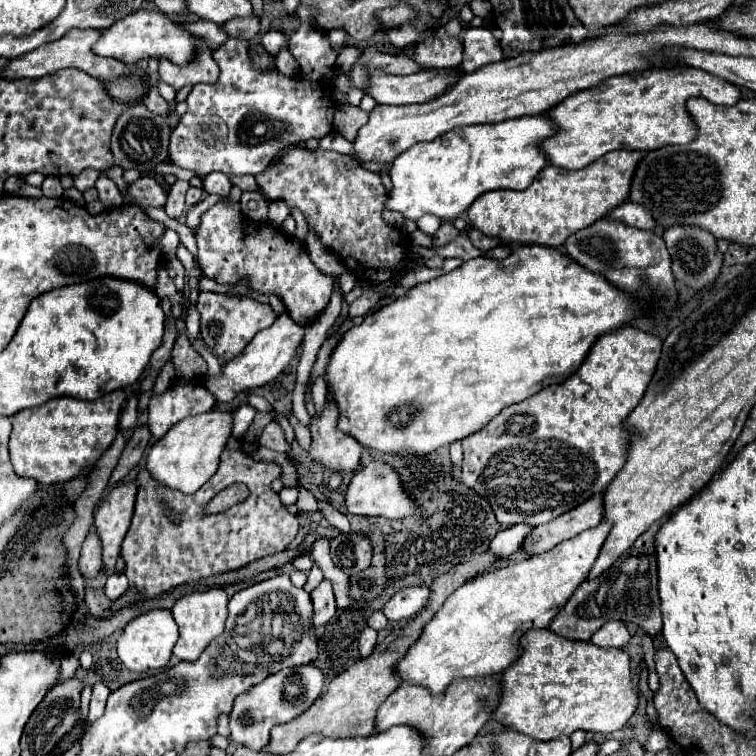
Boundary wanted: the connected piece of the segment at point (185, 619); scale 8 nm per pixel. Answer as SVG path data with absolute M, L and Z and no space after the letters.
M214 588L214 590L206 590L206 592L194 592L194 594L188 594L184 598L180 598L174 608L172 608L172 614L174 614L174 620L180 628L180 638L174 646L174 656L178 660L198 660L198 656L204 652L204 648L224 632L224 622L228 618L228 596L224 590L220 588Z

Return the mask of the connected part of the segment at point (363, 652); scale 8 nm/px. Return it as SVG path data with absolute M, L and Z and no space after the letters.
M364 628L362 634L360 634L360 640L358 640L358 652L362 658L368 658L372 654L376 646L376 630L374 628Z

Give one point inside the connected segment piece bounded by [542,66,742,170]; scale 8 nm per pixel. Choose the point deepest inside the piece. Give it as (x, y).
(646, 110)

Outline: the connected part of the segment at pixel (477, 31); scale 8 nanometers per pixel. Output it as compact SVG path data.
M468 28L462 44L464 44L462 68L466 72L474 72L486 64L502 60L502 46L486 28Z

